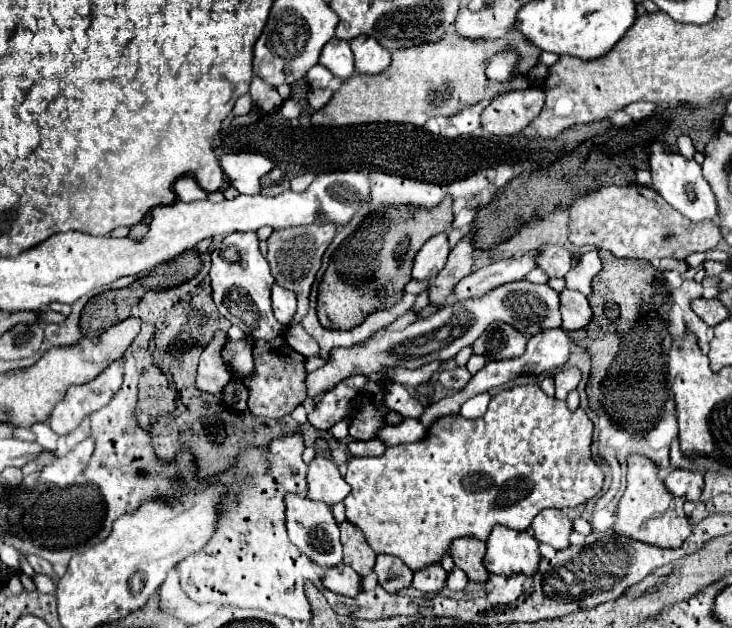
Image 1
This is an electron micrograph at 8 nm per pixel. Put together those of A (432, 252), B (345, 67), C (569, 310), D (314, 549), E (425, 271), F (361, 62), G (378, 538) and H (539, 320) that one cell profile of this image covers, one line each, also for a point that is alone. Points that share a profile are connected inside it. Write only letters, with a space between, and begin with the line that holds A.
A E
B
C
D
F
G
H

